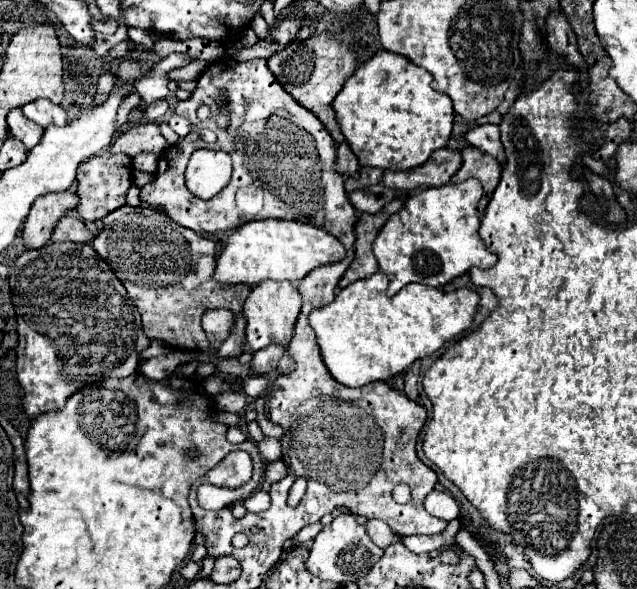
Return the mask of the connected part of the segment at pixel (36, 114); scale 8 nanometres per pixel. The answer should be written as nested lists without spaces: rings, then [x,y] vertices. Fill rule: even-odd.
[[[38,98],[34,102],[28,102],[22,106],[22,112],[28,120],[34,120],[36,124],[40,126],[50,126],[50,124],[56,124],[56,126],[64,126],[66,124],[66,112],[60,104],[54,104],[52,100],[46,100],[46,98]]]

